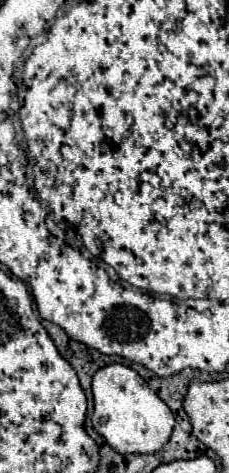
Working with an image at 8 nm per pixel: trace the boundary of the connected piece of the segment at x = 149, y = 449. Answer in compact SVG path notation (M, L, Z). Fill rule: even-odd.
M111 364L95 372L93 376L93 428L105 438L105 442L119 454L155 454L169 440L175 418L171 410L147 384L143 378L125 364Z

